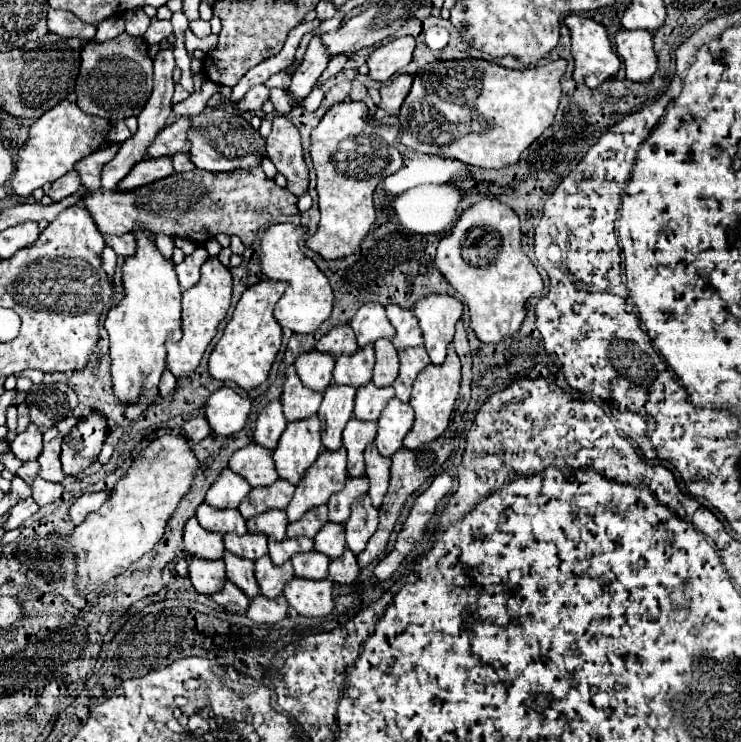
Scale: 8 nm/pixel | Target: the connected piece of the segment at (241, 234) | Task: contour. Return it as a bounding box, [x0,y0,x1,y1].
[82,166,298,246]

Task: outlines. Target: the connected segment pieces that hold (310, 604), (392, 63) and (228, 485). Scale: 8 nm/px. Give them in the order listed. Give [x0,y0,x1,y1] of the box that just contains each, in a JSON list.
[[284,576,334,618],[368,36,414,82],[206,468,250,508]]

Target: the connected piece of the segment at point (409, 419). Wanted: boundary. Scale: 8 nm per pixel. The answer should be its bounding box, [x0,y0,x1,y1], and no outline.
[376,396,414,456]

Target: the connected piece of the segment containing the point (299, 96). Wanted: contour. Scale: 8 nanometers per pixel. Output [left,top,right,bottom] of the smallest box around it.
[288,36,330,104]

